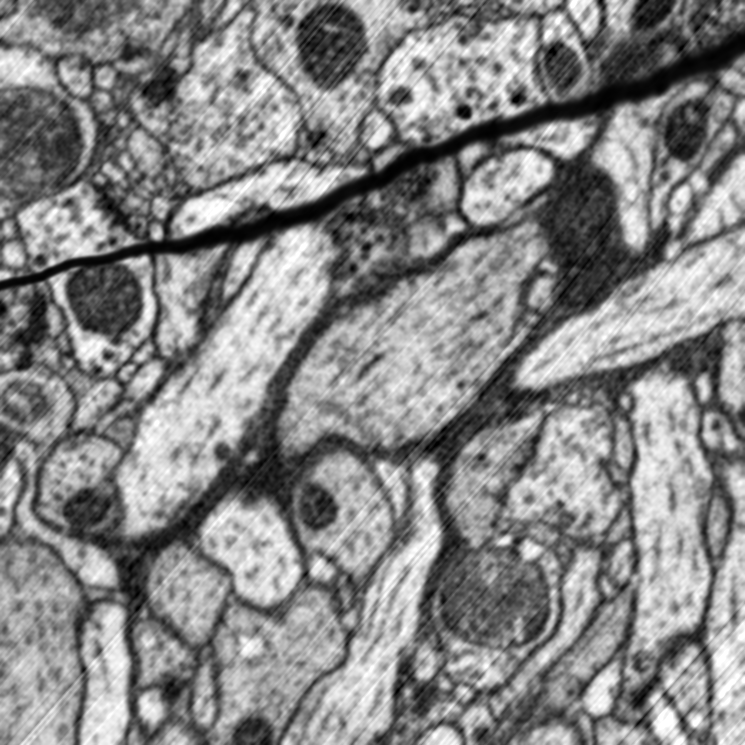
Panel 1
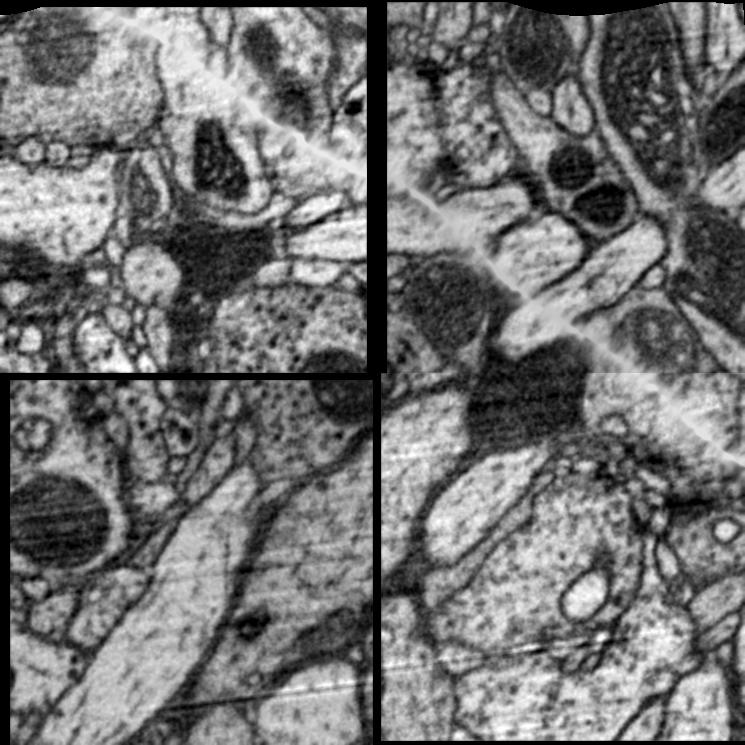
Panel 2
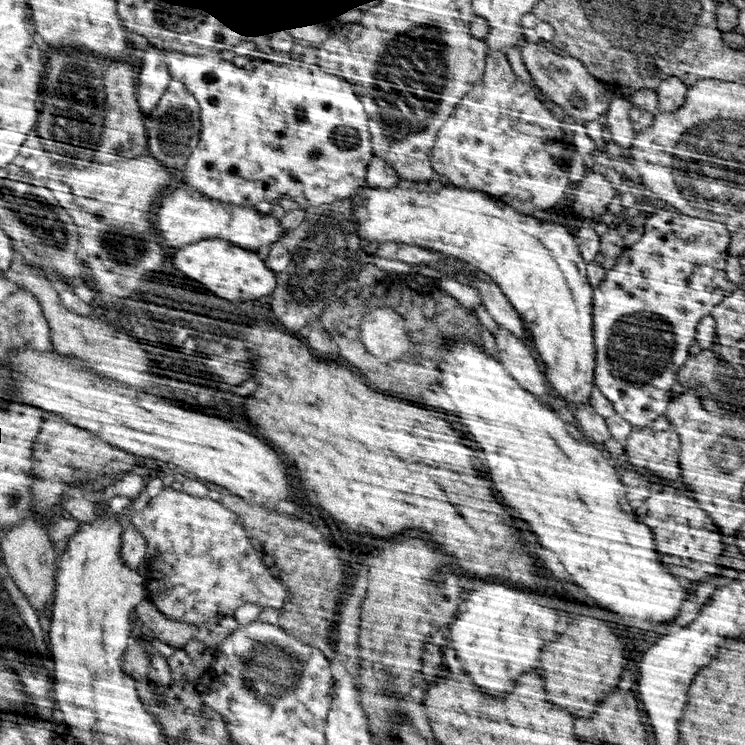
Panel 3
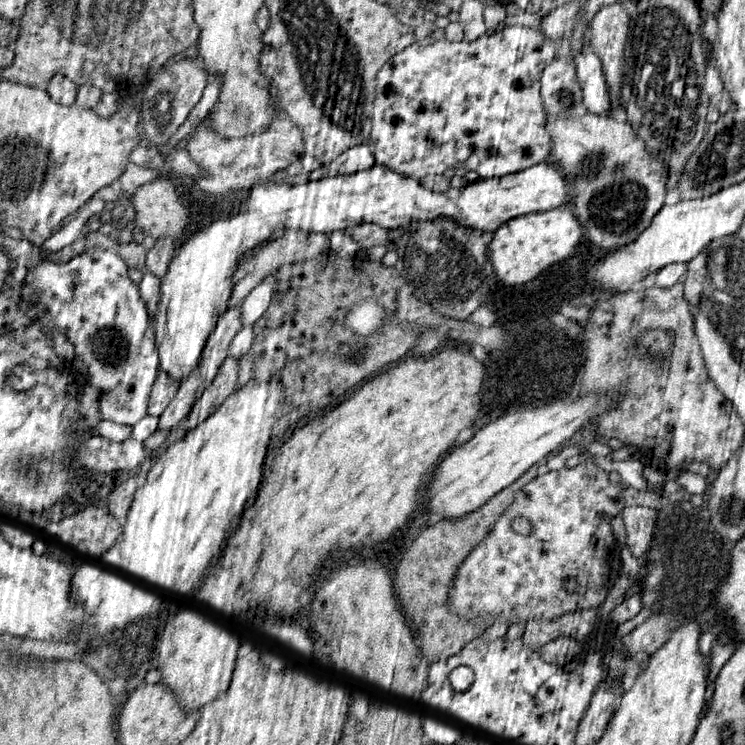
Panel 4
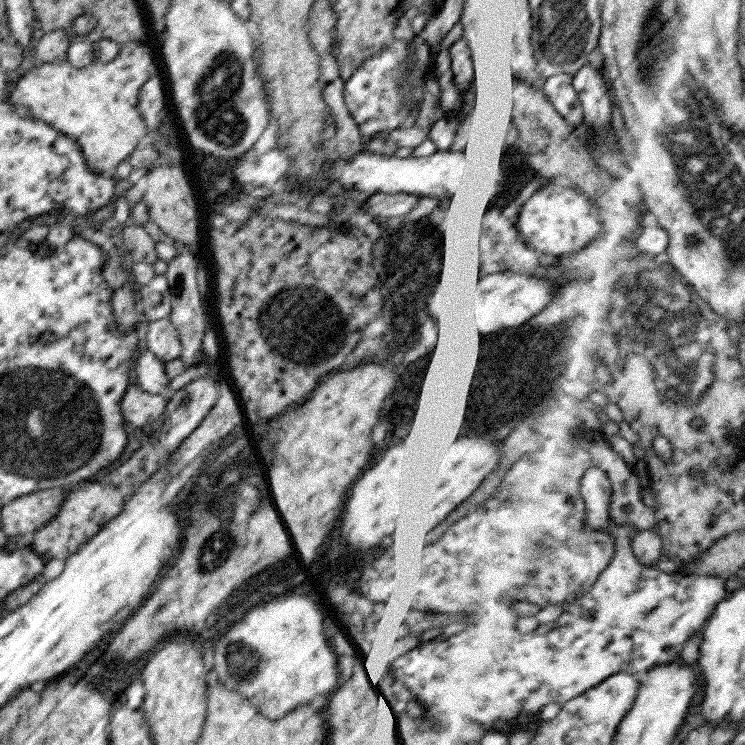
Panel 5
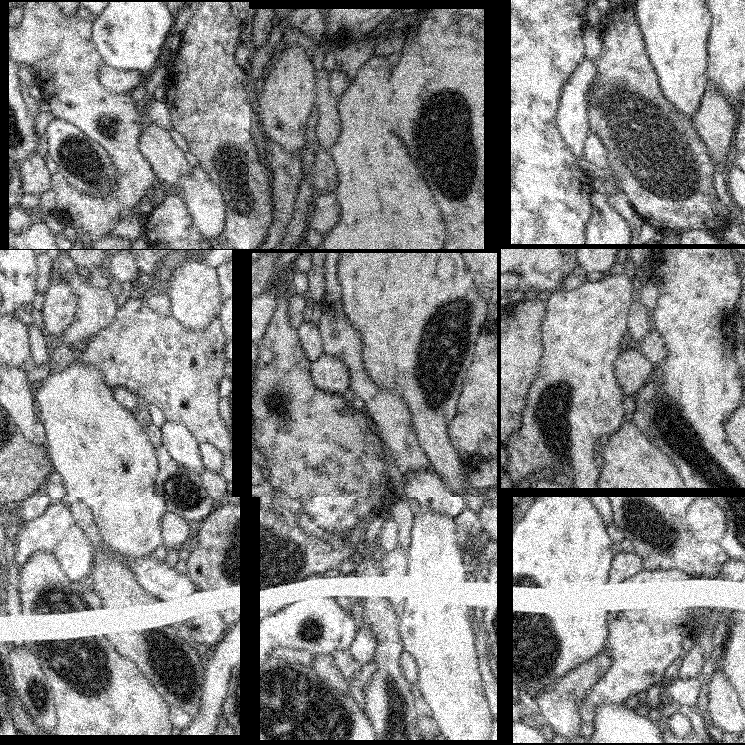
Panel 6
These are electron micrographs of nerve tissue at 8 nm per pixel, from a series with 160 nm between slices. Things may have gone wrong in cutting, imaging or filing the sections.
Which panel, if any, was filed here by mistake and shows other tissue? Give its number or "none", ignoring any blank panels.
6

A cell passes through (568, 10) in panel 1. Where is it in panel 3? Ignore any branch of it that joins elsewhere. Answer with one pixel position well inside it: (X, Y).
(153, 80)

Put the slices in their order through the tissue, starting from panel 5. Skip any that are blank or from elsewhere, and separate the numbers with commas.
5, 2, 4, 3, 1

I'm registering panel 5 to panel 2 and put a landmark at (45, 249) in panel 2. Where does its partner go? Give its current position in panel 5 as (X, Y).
(63, 150)

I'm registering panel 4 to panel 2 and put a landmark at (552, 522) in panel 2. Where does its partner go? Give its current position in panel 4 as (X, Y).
(529, 517)

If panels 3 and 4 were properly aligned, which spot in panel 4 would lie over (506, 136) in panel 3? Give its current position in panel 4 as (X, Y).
(233, 127)

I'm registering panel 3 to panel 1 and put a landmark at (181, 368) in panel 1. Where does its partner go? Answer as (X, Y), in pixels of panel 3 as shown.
(570, 428)

